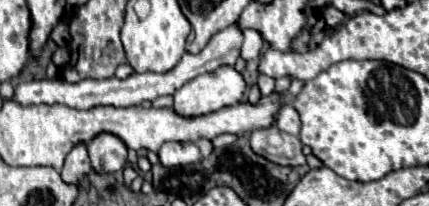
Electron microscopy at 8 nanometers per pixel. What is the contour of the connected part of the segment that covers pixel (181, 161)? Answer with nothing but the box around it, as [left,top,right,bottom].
[158,142,202,168]

